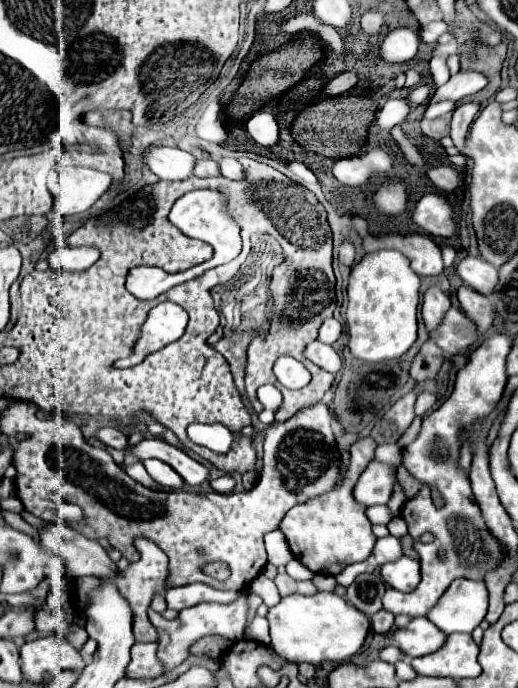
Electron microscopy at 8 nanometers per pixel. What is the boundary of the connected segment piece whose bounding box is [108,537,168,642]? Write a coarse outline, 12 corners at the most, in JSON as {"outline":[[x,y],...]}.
{"outline":[[148,538],[138,562],[108,578],[134,610],[136,642],[156,642],[146,616],[154,594],[164,592],[166,554]]}

